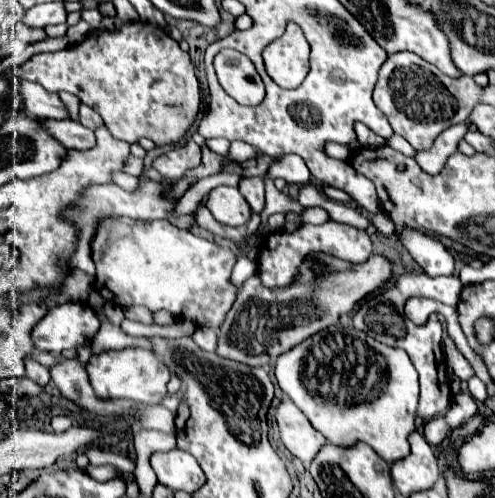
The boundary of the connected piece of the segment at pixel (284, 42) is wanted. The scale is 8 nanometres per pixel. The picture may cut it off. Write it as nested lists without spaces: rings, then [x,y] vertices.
[[[289,23],[287,31],[265,47],[263,61],[269,77],[281,87],[299,87],[309,73],[309,43],[301,29],[295,23]]]

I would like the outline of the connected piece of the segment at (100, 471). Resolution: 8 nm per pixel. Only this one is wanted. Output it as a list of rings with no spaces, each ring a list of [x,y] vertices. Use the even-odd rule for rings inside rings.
[[[89,465],[85,471],[87,471],[93,479],[97,479],[97,481],[115,479],[115,477],[119,477],[119,475],[121,475],[121,473],[119,473],[119,469],[117,469],[117,467],[113,467],[113,465]]]

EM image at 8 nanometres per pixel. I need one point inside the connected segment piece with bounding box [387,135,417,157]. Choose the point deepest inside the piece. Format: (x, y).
(396, 142)

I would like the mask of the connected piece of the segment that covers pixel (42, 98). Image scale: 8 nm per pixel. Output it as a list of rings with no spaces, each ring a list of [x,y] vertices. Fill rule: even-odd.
[[[23,83],[21,93],[29,115],[37,115],[37,119],[69,119],[69,111],[65,111],[57,93],[49,93],[37,83]]]

